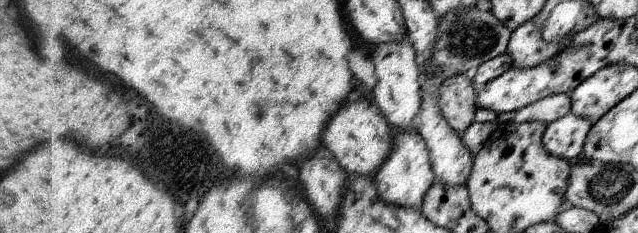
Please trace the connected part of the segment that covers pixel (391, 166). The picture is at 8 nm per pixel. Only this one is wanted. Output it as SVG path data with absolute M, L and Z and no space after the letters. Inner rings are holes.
M418 127L411 129L392 128L393 151L389 159L379 167L379 171L374 175L374 183L379 191L379 199L389 205L405 207L405 209L415 209L421 211L423 199L427 191L434 185L434 169L431 167L430 152L427 149L426 140L418 131Z

